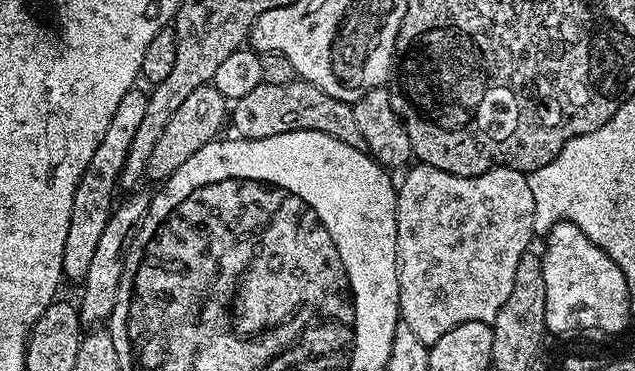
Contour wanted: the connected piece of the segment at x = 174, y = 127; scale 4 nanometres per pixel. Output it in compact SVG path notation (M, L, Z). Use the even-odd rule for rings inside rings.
M213 83L200 86L200 90L192 90L192 95L179 108L176 114L172 114L172 119L168 121L168 126L164 126L164 131L160 133L160 138L156 141L156 146L152 149L152 154L148 157L145 179L165 181L171 176L200 146L208 146L208 142L219 139L218 132L228 124L228 101L220 94L220 90L215 88Z

